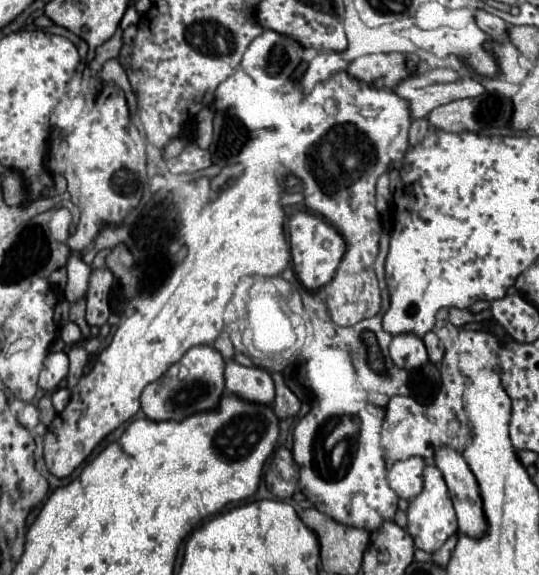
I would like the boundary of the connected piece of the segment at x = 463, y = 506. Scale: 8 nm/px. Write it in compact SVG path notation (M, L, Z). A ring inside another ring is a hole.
M451 447L437 449L435 461L449 487L453 509L459 521L459 535L467 535L471 539L485 537L487 519L483 511L483 499L479 495L475 475L471 475L471 469L467 467L467 461Z

